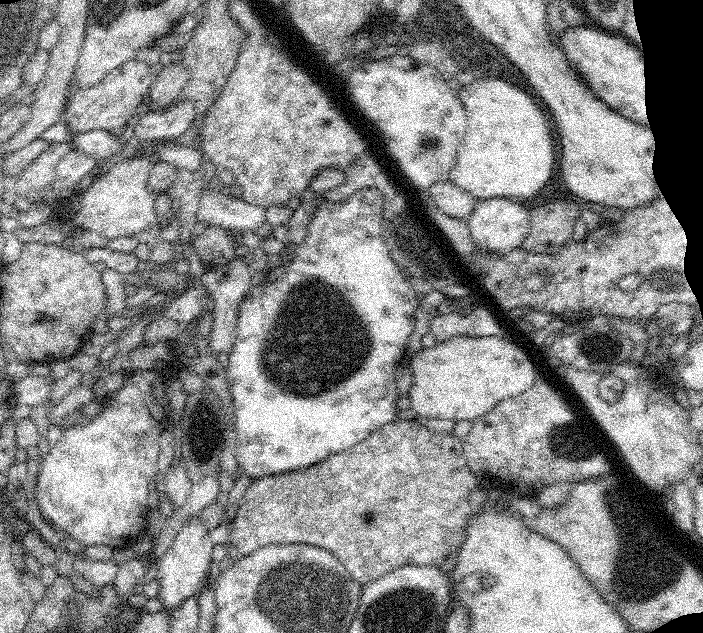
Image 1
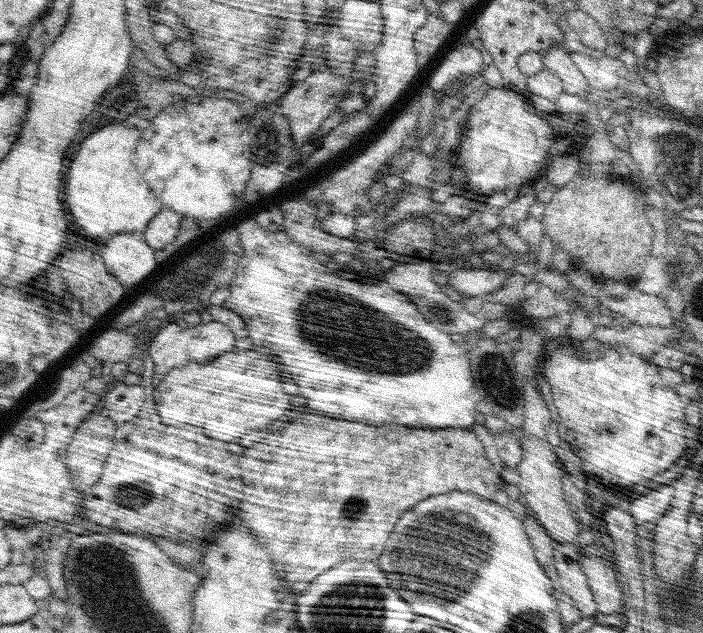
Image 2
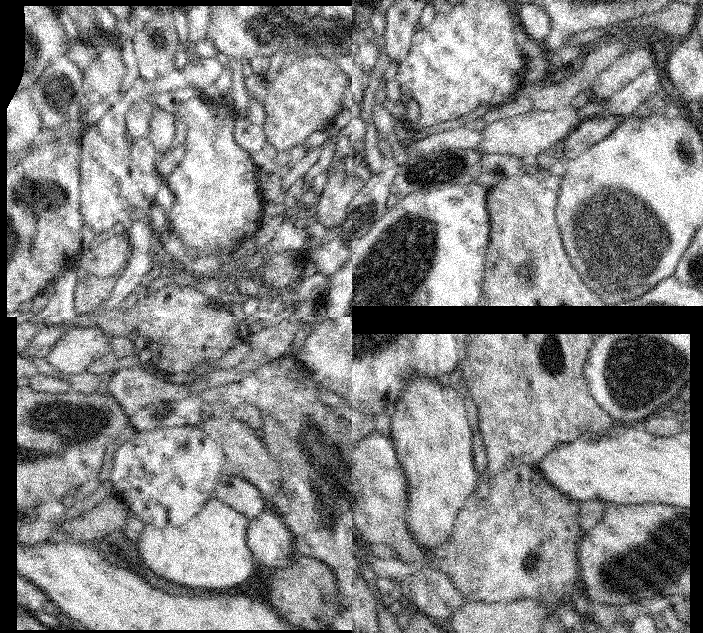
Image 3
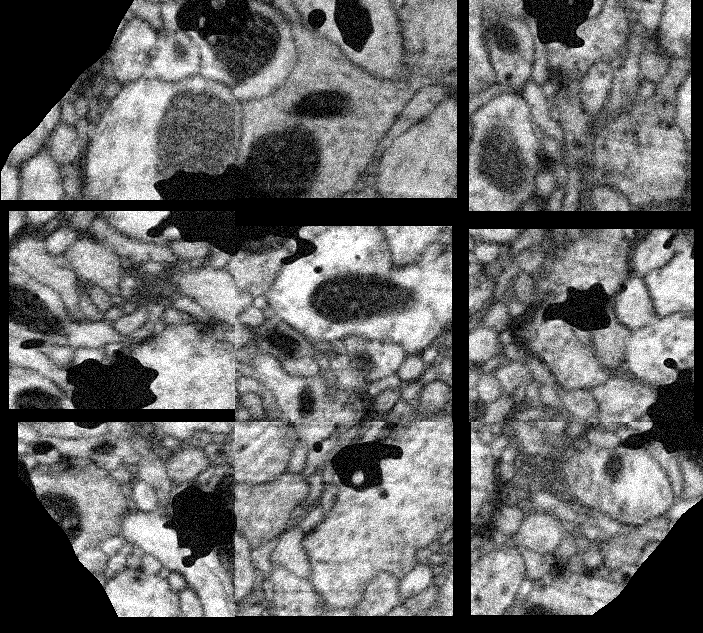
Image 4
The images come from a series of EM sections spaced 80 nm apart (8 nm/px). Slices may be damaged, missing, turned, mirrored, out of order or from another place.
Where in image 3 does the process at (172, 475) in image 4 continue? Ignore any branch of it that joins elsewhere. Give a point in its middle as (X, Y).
(401, 18)

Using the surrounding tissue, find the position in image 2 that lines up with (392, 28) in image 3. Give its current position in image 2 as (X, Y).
(667, 333)

